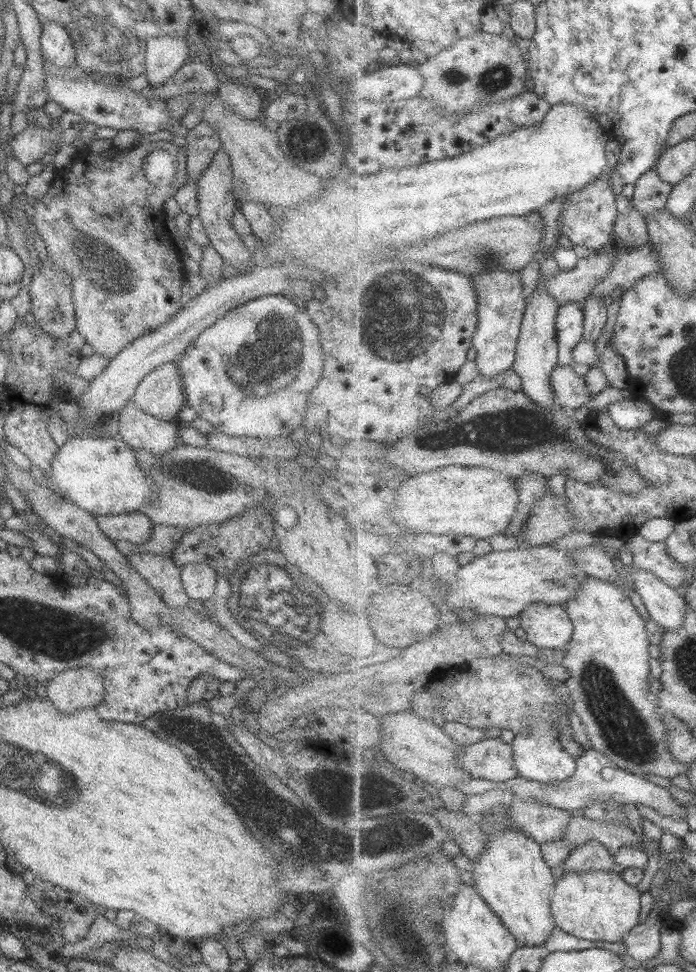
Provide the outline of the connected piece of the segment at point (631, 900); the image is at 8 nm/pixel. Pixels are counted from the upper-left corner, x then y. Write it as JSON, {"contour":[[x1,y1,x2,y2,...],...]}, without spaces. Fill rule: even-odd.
{"contour":[[587,870,566,872,557,881,552,893,552,913,557,928,592,942,621,942,639,925,642,911,642,893,627,884,622,874,612,871]]}

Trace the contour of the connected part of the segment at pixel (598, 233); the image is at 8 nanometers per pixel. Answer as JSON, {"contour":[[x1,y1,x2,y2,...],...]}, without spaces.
{"contour":[[607,171,603,172,599,178,595,178,591,184,587,184,579,192,567,195,560,218,562,233,577,246,585,246,589,250,597,251,599,248,605,248,605,244,611,242,620,213,617,210,616,194,611,188,609,176]]}

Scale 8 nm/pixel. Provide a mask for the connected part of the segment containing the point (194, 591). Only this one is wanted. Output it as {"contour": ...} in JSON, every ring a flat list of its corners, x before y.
{"contour":[[187,563,180,567,180,581,191,602,211,600,215,592,215,569,205,563]]}

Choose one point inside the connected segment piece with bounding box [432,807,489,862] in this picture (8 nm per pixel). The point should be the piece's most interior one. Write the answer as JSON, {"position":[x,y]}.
{"position":[464,829]}

